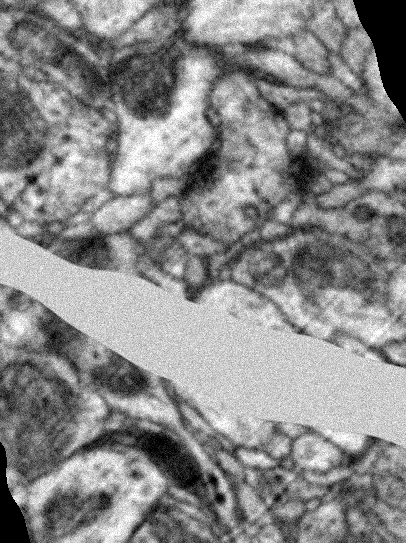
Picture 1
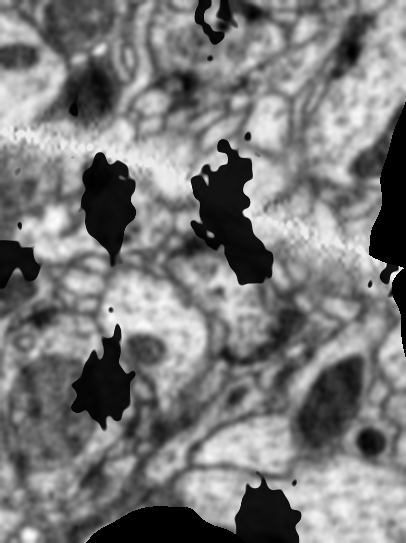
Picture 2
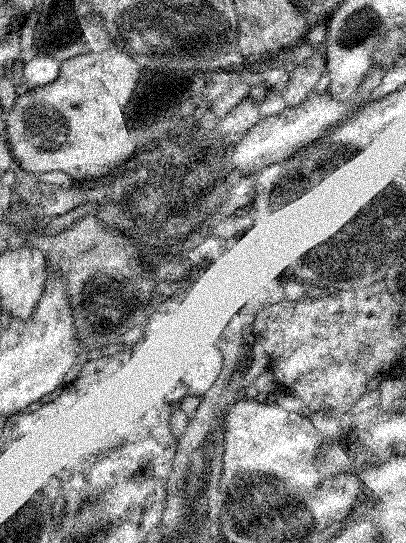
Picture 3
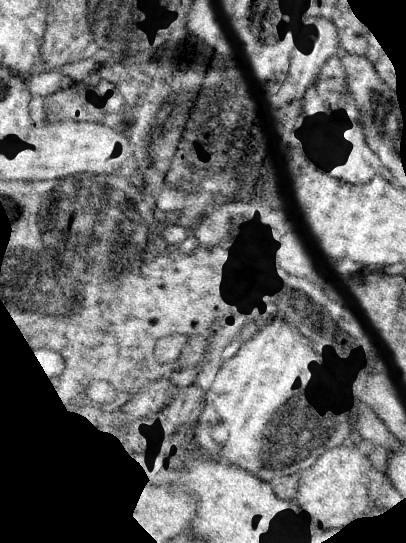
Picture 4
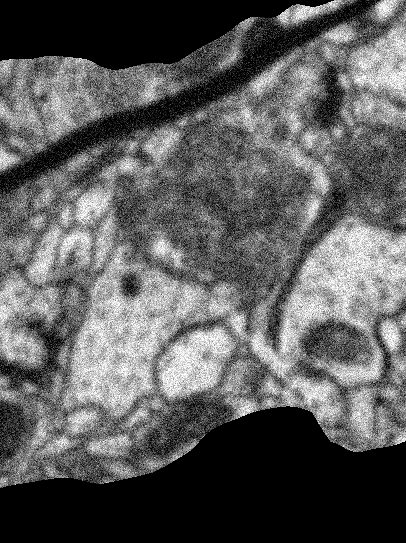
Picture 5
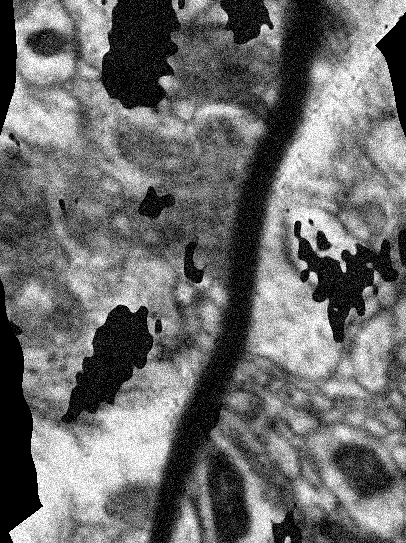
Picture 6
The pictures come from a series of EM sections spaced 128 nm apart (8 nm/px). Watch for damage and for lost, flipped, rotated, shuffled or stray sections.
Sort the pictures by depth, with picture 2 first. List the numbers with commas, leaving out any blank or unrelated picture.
2, 1, 3, 4, 5, 6

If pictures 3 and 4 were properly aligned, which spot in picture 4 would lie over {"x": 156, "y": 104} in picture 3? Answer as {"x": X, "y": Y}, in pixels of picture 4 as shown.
{"x": 202, "y": 64}

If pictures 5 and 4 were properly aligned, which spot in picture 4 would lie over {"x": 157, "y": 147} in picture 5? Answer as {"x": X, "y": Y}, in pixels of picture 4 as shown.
{"x": 187, "y": 220}

